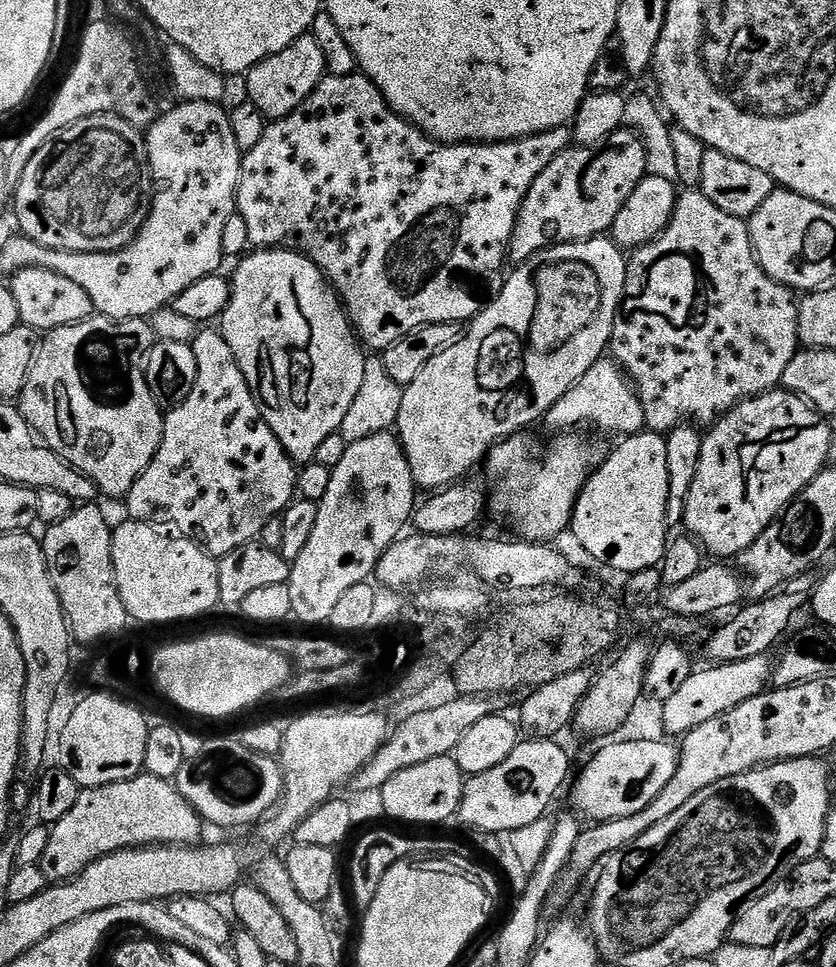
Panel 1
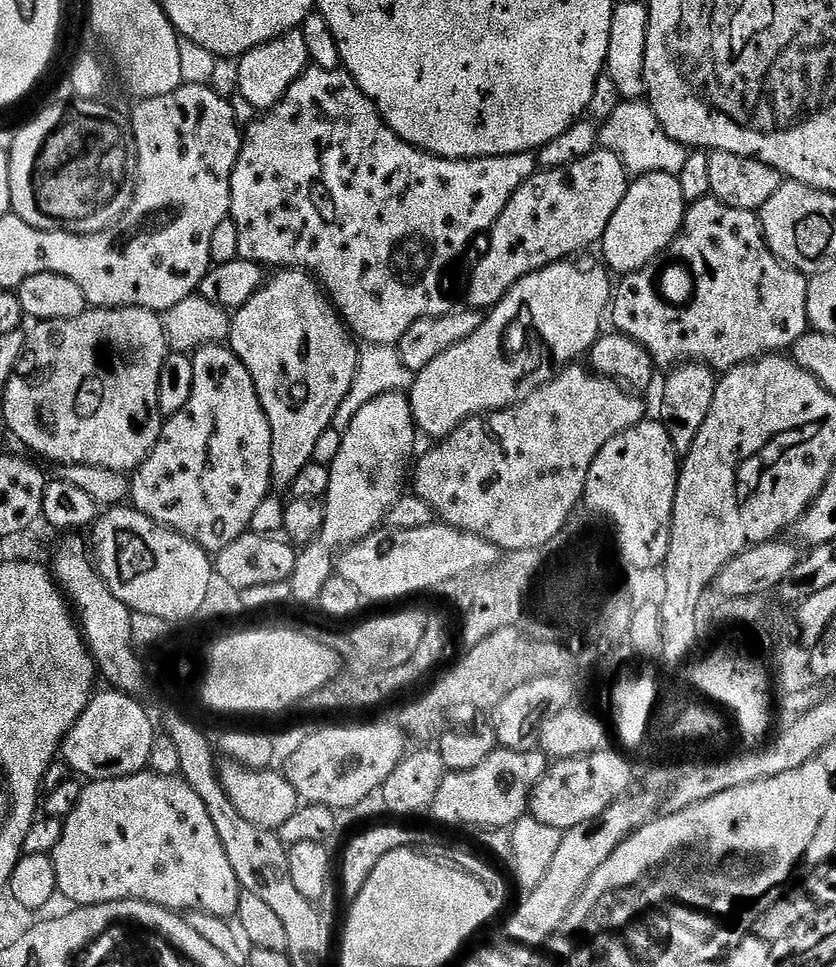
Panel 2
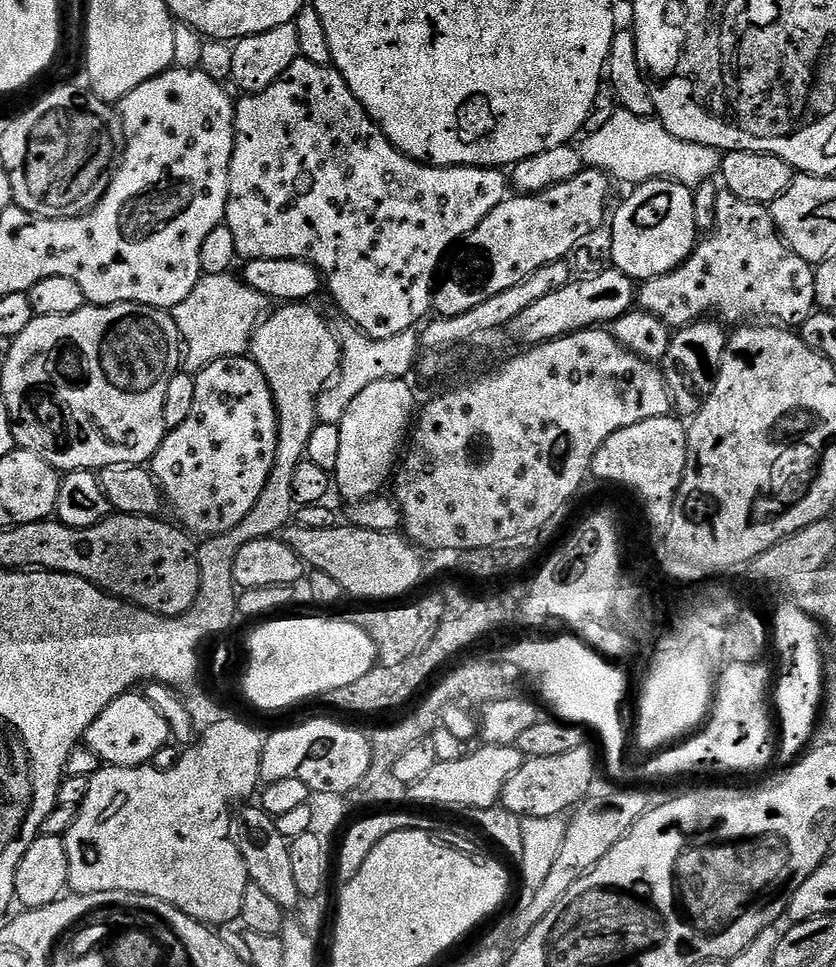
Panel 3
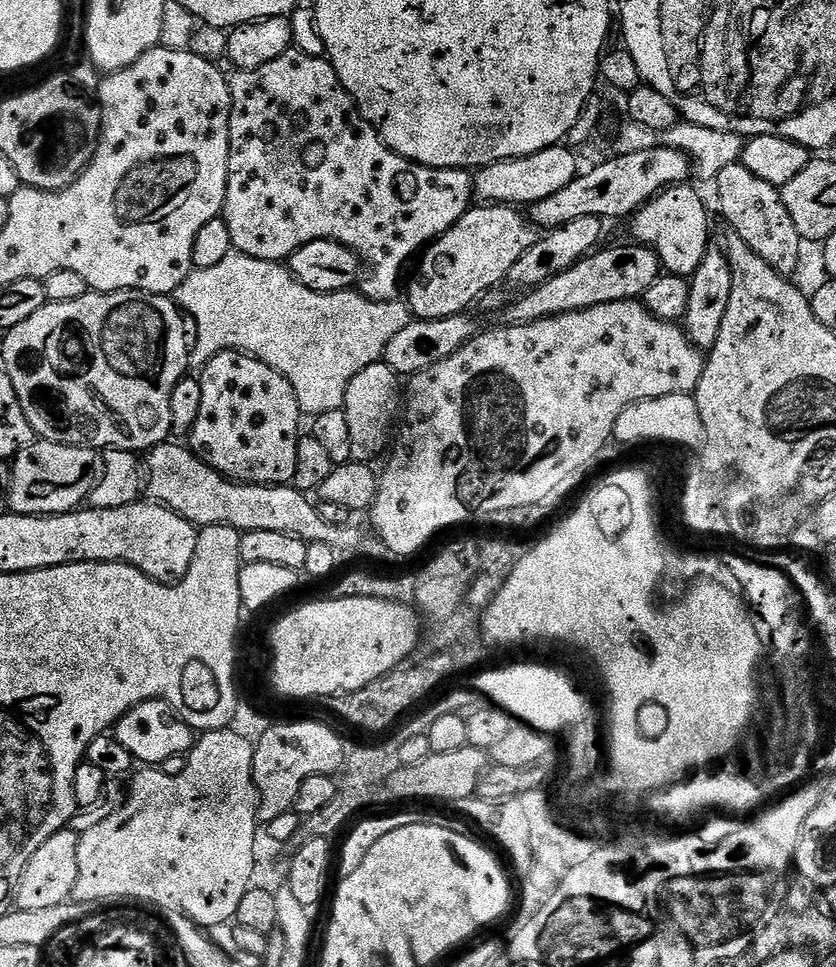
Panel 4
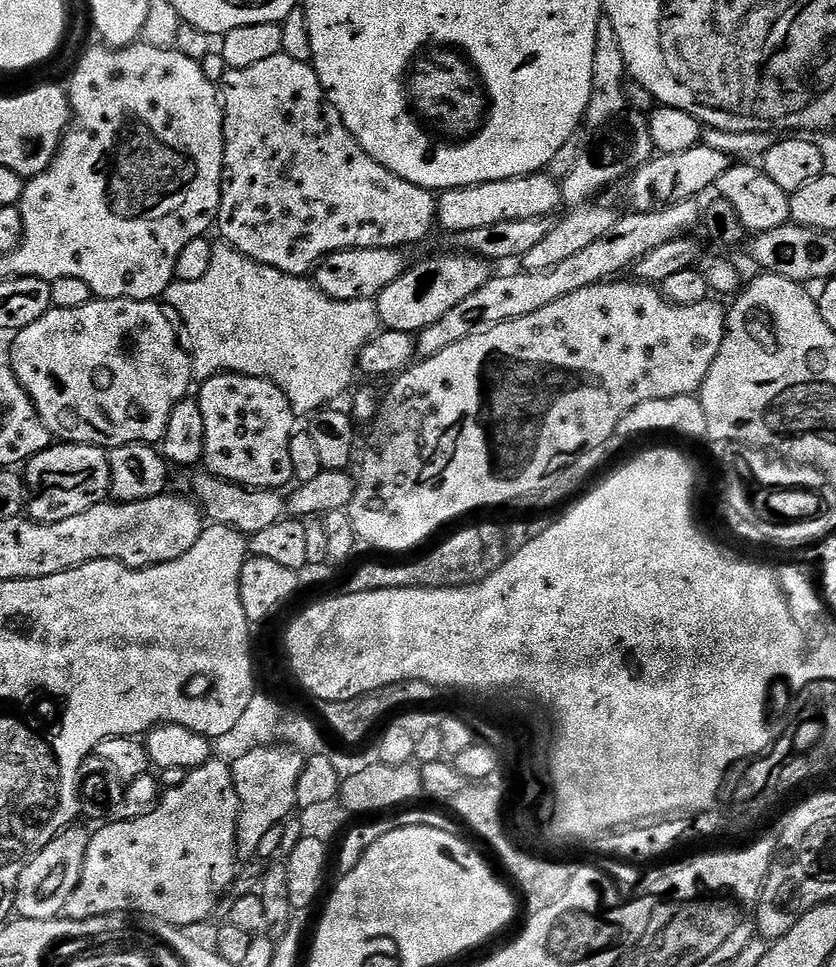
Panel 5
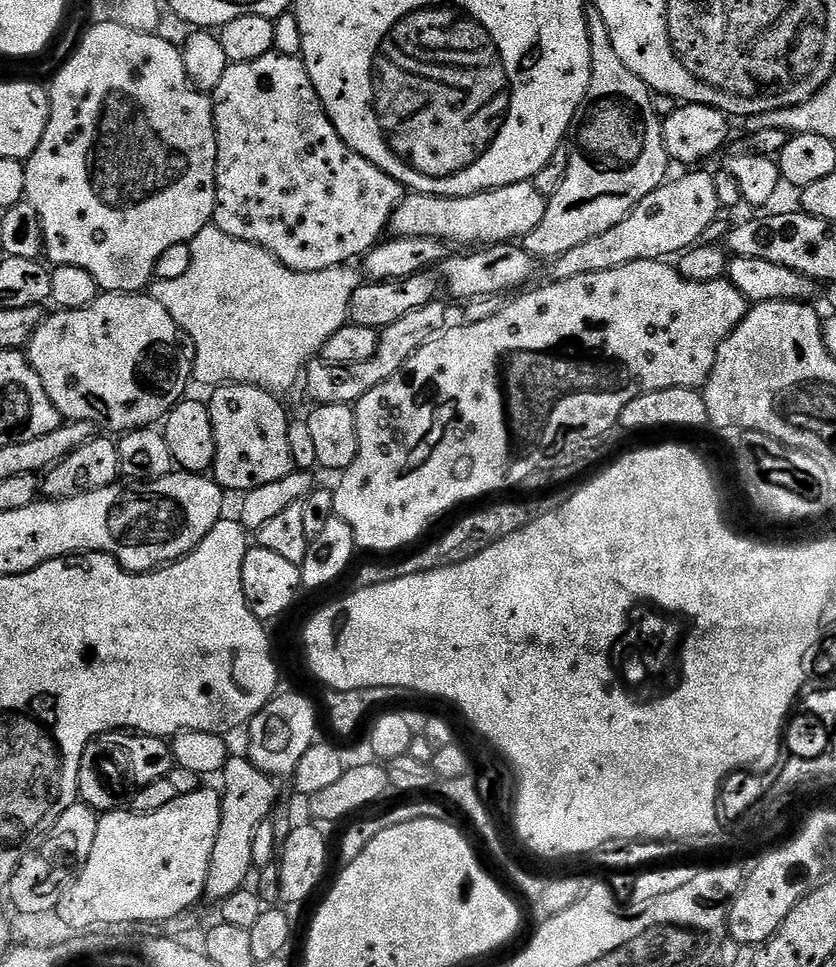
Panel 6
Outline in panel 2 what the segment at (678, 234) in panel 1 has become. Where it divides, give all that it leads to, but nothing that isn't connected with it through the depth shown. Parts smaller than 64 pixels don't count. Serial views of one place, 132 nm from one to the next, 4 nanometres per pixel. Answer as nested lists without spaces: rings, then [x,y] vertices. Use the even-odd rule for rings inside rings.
[[[711,194],[687,205],[684,225],[659,258],[621,280],[624,281],[619,281],[610,305],[611,323],[616,323],[617,333],[641,344],[660,370],[699,362],[723,374],[739,364],[787,353],[810,328],[806,310],[809,277],[789,268],[773,254],[753,209],[723,204]]]

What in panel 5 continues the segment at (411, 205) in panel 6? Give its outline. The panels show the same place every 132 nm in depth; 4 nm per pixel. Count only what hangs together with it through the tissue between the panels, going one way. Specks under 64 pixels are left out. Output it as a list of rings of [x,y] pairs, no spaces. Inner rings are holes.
[[[543,171],[532,172],[528,176],[515,176],[498,182],[471,184],[465,188],[445,188],[436,196],[436,224],[444,227],[448,234],[496,222],[538,219],[551,217],[551,212],[562,204],[562,188],[557,177]]]

